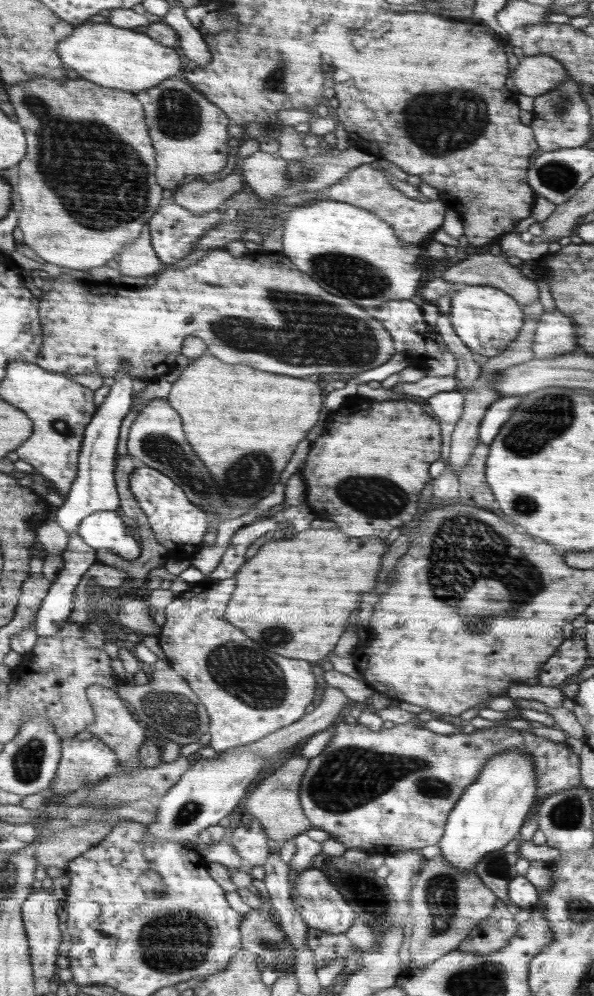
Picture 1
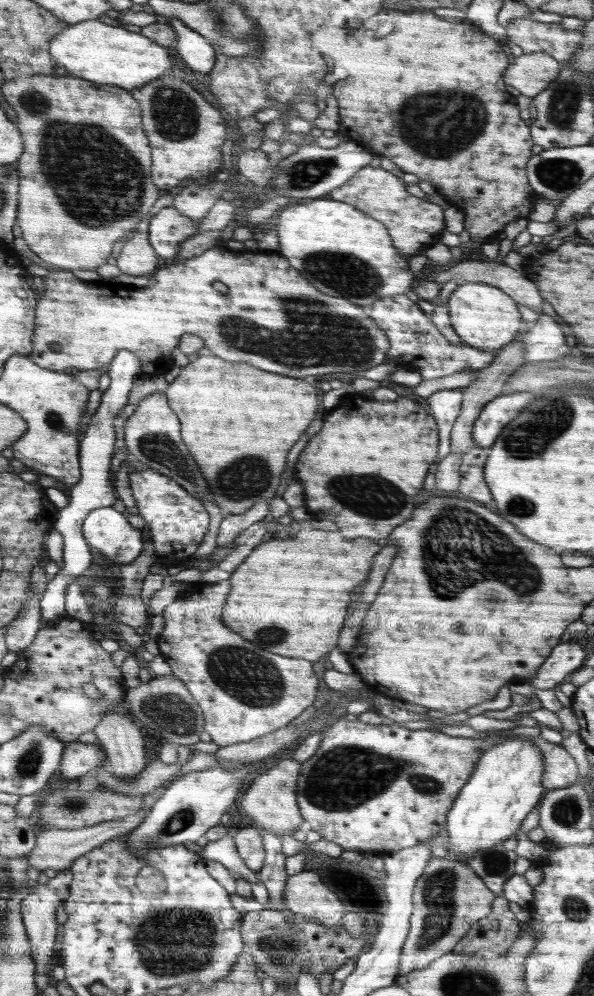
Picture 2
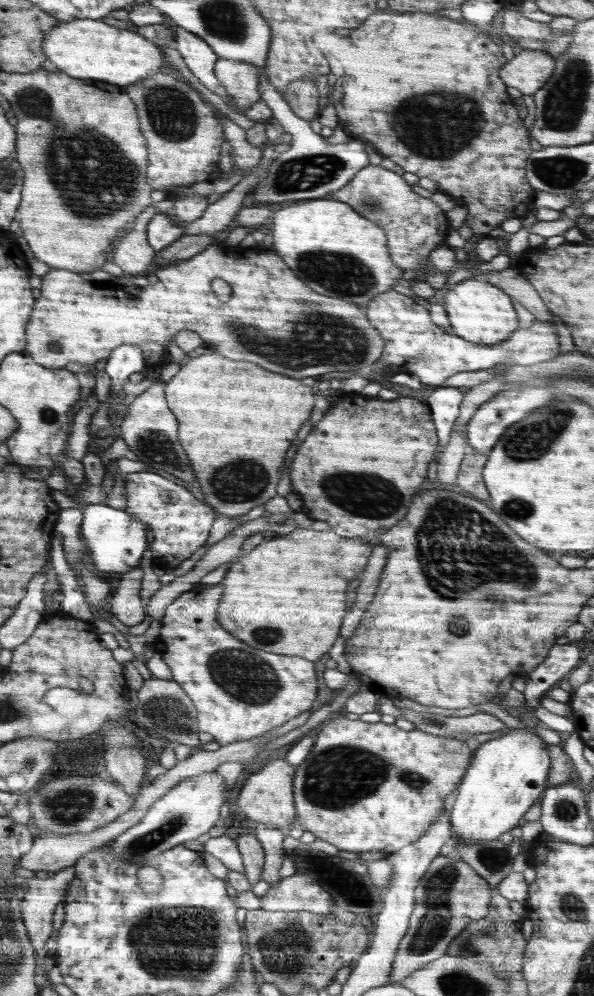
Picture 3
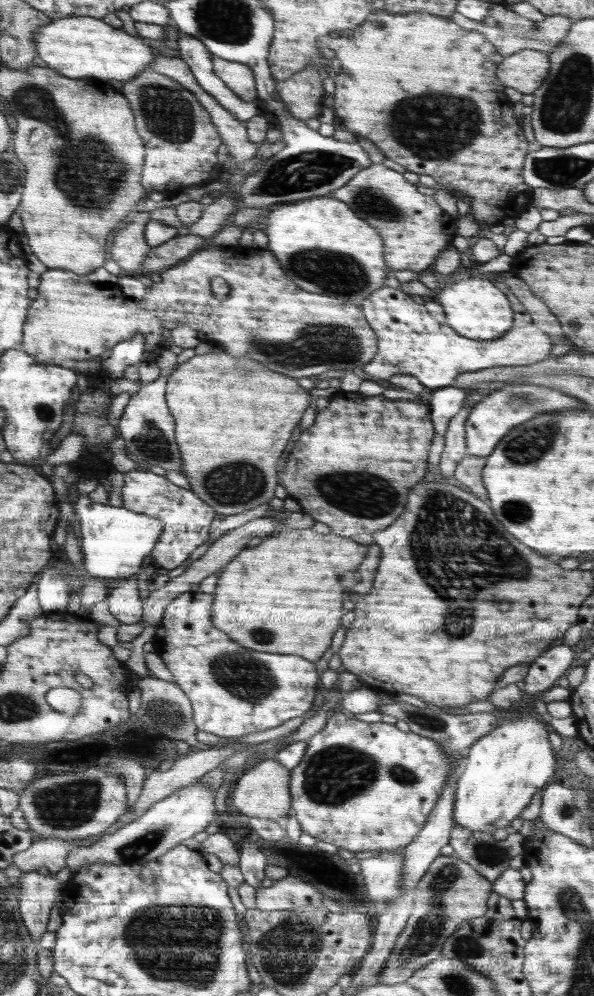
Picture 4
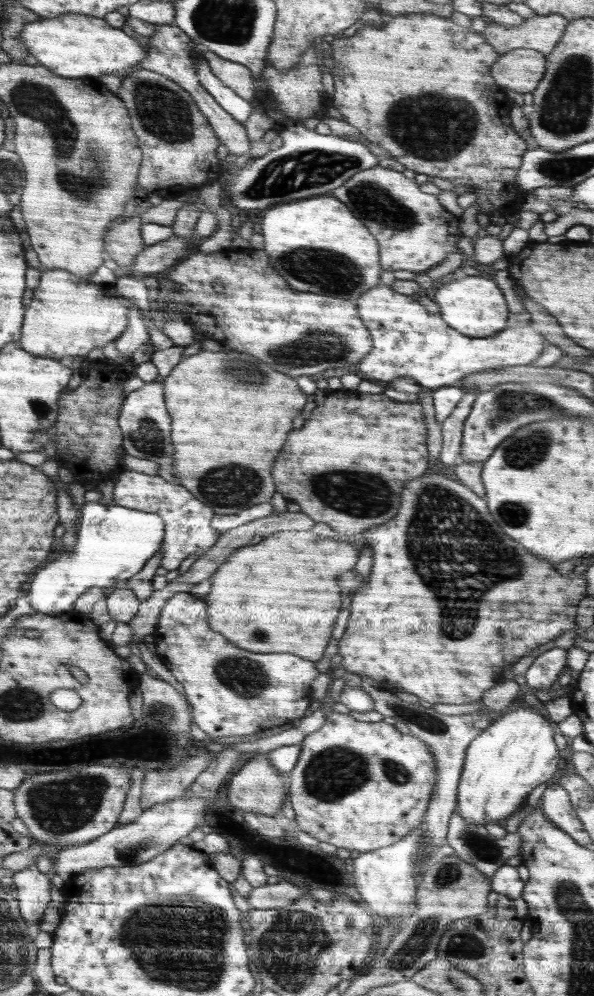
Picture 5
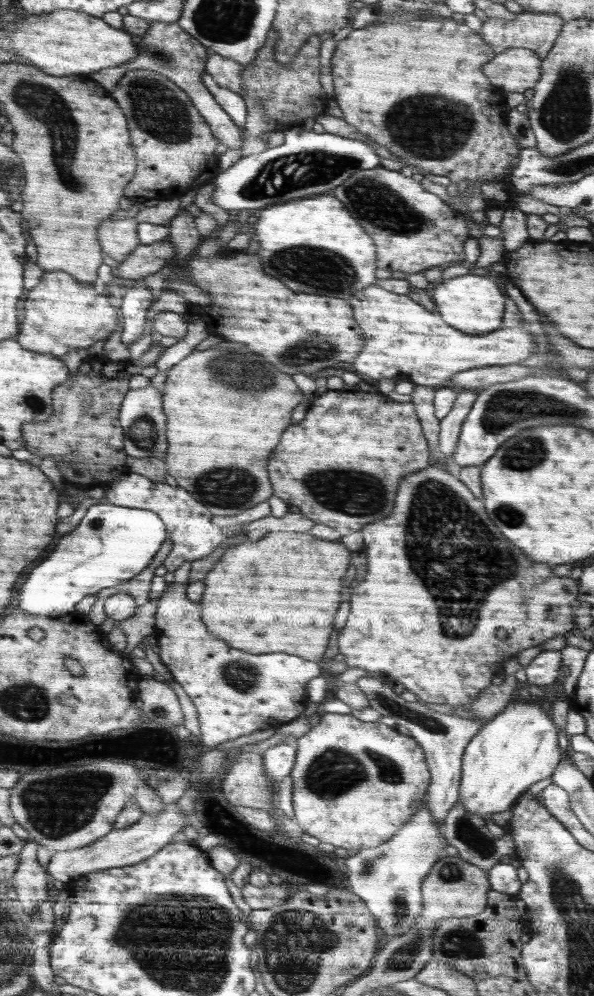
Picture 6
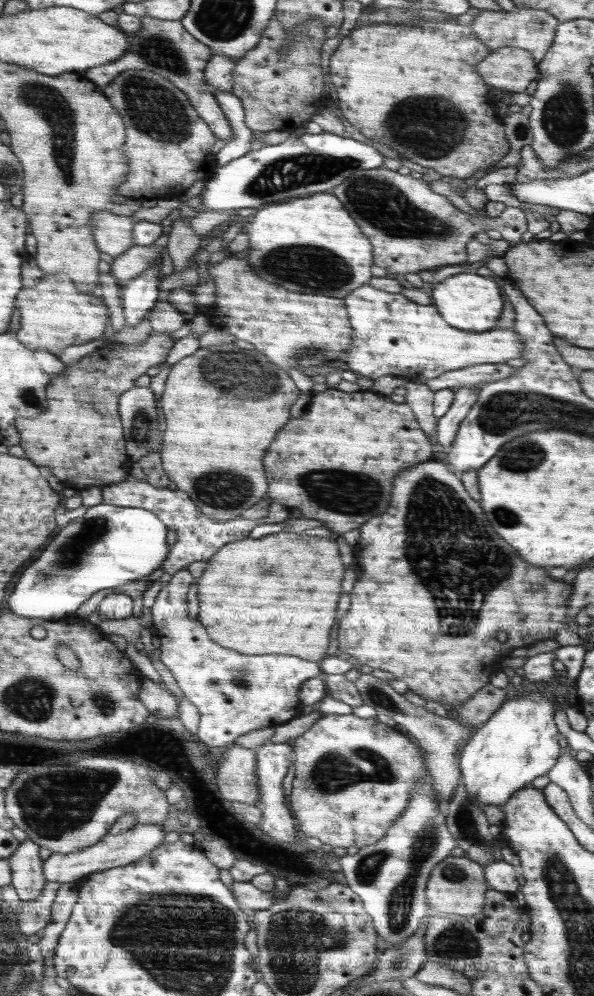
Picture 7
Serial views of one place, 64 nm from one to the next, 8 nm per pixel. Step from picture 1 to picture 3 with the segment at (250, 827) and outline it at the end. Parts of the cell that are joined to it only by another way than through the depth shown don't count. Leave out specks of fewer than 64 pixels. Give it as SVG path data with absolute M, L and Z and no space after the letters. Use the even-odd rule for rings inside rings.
M246 831L237 838L237 849L243 858L243 865L245 870L245 877L253 886L261 880L264 866L264 851L260 841L256 839L254 831Z

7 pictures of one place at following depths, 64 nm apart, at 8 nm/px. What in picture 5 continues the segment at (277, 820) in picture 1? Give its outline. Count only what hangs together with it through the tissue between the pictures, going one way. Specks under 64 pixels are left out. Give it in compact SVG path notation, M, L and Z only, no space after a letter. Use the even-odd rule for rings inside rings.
M264 755L253 756L237 773L229 776L226 785L232 807L268 817L274 817L278 810L282 809L288 793L286 776L273 769Z

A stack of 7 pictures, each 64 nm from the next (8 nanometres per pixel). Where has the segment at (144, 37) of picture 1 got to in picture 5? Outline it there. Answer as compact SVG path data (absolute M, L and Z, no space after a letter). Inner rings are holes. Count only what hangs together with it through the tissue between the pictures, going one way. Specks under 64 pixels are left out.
M66 13L46 19L41 17L38 21L30 22L21 33L21 41L29 50L30 62L41 64L54 74L66 78L98 78L103 74L119 74L123 78L138 69L138 65L145 60L148 53L142 50L142 46L134 38L124 34L122 29L112 28L105 19L76 13Z

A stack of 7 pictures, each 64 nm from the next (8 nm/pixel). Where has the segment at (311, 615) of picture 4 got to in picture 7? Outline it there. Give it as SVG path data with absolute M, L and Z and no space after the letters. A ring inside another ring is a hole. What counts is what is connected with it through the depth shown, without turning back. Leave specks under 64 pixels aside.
M278 530L274 534L269 534L260 538L260 540L252 540L248 537L240 542L232 541L226 543L218 549L207 561L208 568L206 572L196 580L198 583L198 598L200 604L200 622L204 624L208 636L220 646L230 650L238 650L242 654L288 654L288 656L298 656L310 662L319 663L327 656L328 650L328 634L330 628L334 624L334 614L336 614L336 606L338 606L338 598L340 598L340 584L344 578L344 564L340 560L340 552L338 552L338 543L332 542L334 538L313 537L305 535L304 532L298 534L291 531Z

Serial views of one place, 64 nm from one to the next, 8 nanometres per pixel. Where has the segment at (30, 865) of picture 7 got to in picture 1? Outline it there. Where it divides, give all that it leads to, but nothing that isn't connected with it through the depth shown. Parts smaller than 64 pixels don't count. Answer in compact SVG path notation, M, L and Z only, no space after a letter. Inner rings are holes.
M66 872L60 878L54 878L54 893L47 892L45 889L40 892L35 892L32 897L29 897L22 905L22 914L25 917L25 927L28 931L28 939L30 950L32 950L32 964L33 974L37 978L46 978L52 980L56 974L56 960L58 960L58 948L62 944L62 934L60 934L60 922L56 916L56 908L60 904L60 900L67 895L67 888L70 884L71 878Z

